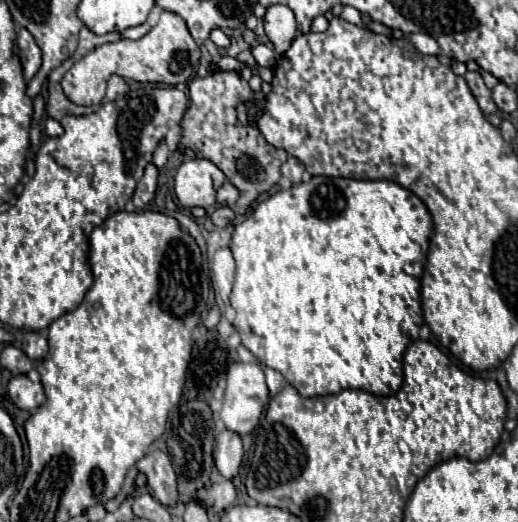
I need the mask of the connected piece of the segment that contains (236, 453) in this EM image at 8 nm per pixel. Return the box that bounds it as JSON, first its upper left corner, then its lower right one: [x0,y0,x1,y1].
[214,429,242,479]

